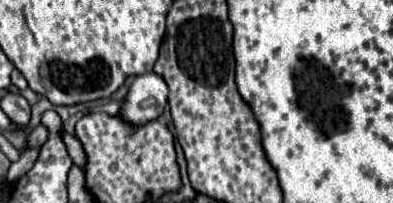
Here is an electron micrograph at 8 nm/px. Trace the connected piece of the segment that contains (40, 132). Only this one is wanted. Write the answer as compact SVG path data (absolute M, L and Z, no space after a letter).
M37 125L29 131L27 135L27 147L29 149L35 149L35 147L41 147L43 143L47 141L47 129L43 125Z

